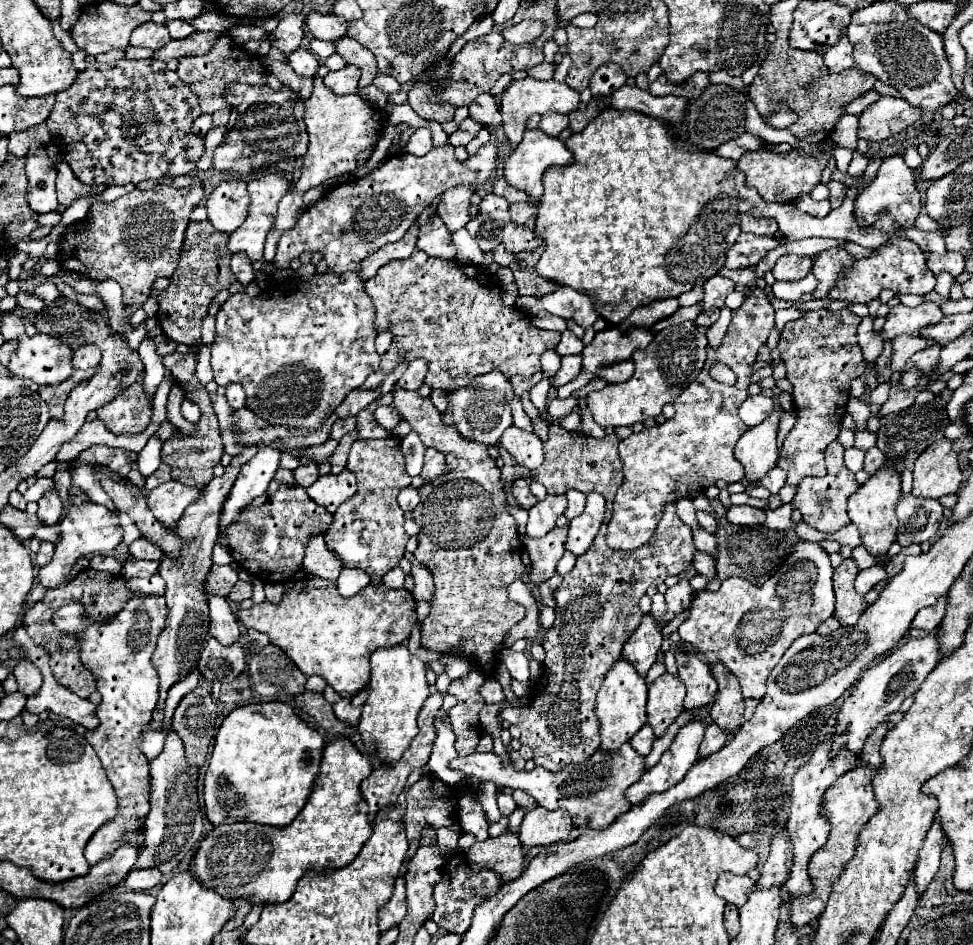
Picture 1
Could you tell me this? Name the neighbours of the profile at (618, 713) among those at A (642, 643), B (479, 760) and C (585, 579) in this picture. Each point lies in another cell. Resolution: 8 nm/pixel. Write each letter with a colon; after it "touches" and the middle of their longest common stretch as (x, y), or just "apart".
A: touches (633, 667)
B: touches (615, 750)
C: touches (595, 700)

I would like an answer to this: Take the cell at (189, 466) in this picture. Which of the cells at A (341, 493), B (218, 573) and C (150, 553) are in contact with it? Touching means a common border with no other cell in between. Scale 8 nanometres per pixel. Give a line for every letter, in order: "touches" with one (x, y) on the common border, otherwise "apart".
A: apart
B: apart
C: apart

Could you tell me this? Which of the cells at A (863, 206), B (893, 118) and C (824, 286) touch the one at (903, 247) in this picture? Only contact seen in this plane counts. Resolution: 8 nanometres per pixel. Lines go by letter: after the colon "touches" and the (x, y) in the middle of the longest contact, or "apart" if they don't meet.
A: touches (890, 216)
B: apart
C: touches (841, 276)

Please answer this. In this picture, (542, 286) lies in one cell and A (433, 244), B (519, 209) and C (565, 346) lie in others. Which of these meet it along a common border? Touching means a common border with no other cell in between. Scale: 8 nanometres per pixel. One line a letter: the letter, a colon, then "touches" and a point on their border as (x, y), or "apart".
A: apart
B: apart
C: apart

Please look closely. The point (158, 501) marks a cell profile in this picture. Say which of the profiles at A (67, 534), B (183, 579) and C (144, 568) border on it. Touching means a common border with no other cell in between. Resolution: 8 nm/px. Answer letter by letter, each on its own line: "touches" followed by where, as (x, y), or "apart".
A: apart
B: touches (186, 508)
C: apart

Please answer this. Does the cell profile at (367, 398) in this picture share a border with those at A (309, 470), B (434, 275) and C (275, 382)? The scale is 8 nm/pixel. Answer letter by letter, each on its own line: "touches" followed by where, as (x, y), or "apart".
A: apart
B: touches (369, 388)
C: touches (344, 398)

